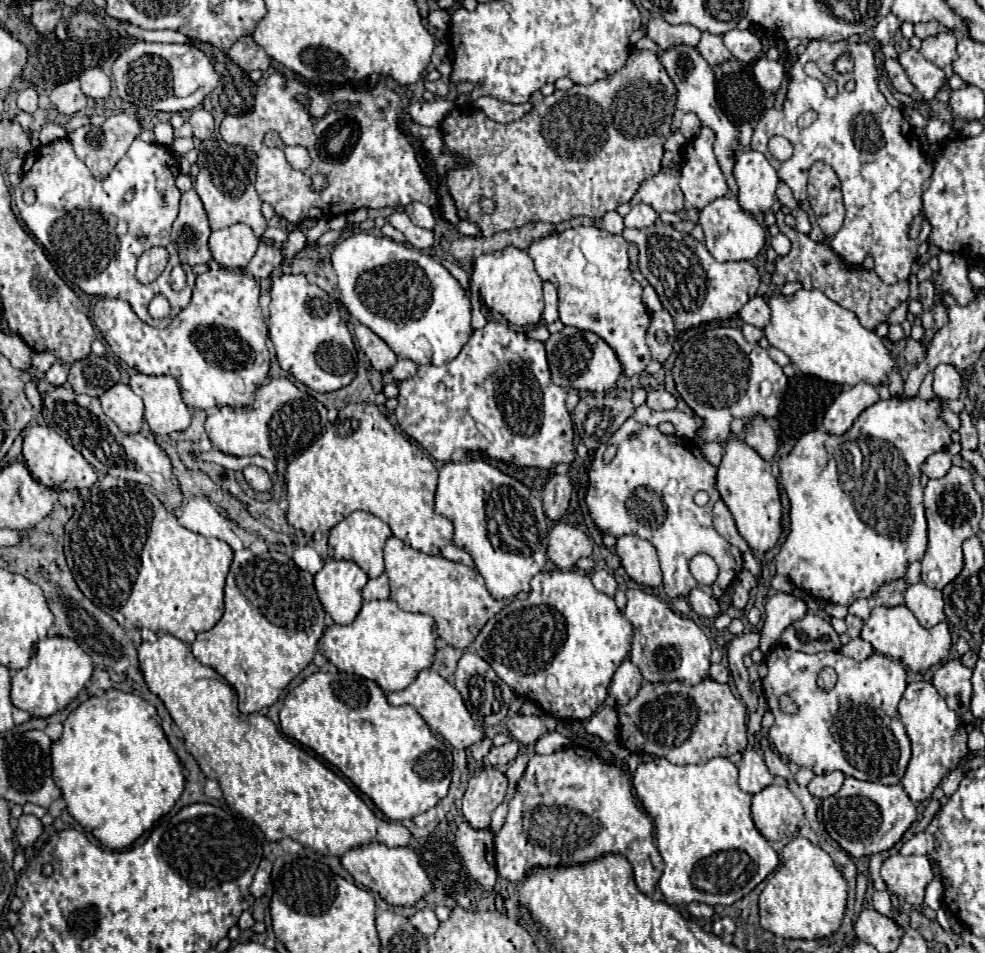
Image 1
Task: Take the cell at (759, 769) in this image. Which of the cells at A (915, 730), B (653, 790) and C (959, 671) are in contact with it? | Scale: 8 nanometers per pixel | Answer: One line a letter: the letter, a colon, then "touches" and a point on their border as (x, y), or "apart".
A: apart
B: touches (738, 784)
C: apart

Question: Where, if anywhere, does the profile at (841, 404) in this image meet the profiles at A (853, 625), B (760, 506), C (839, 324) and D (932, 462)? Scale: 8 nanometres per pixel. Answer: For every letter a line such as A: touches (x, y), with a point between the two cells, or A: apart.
A: apart
B: apart
C: touches (858, 383)
D: apart

